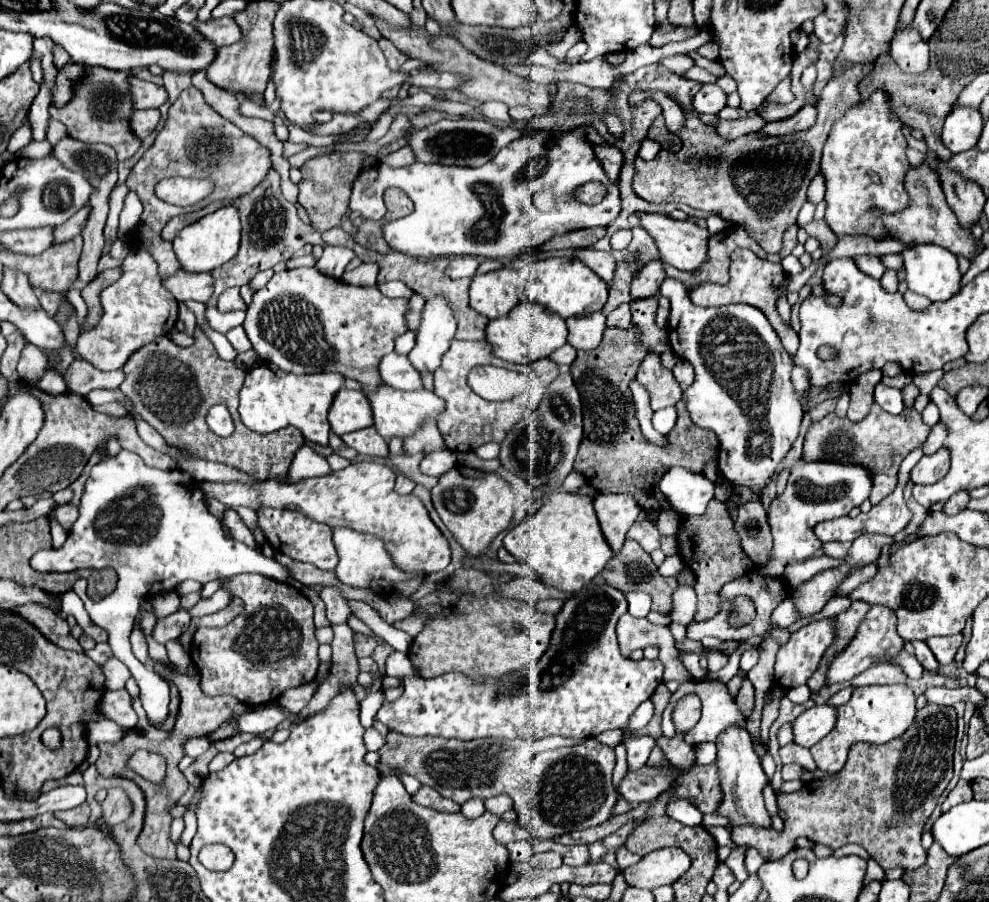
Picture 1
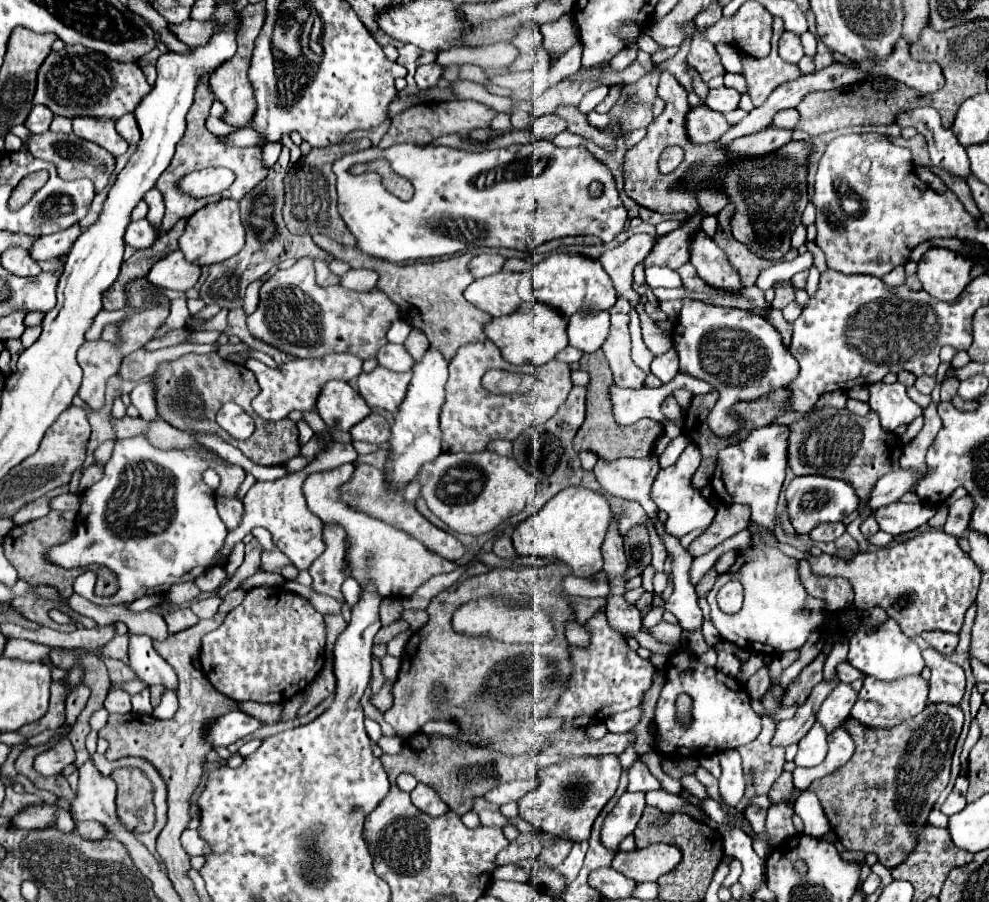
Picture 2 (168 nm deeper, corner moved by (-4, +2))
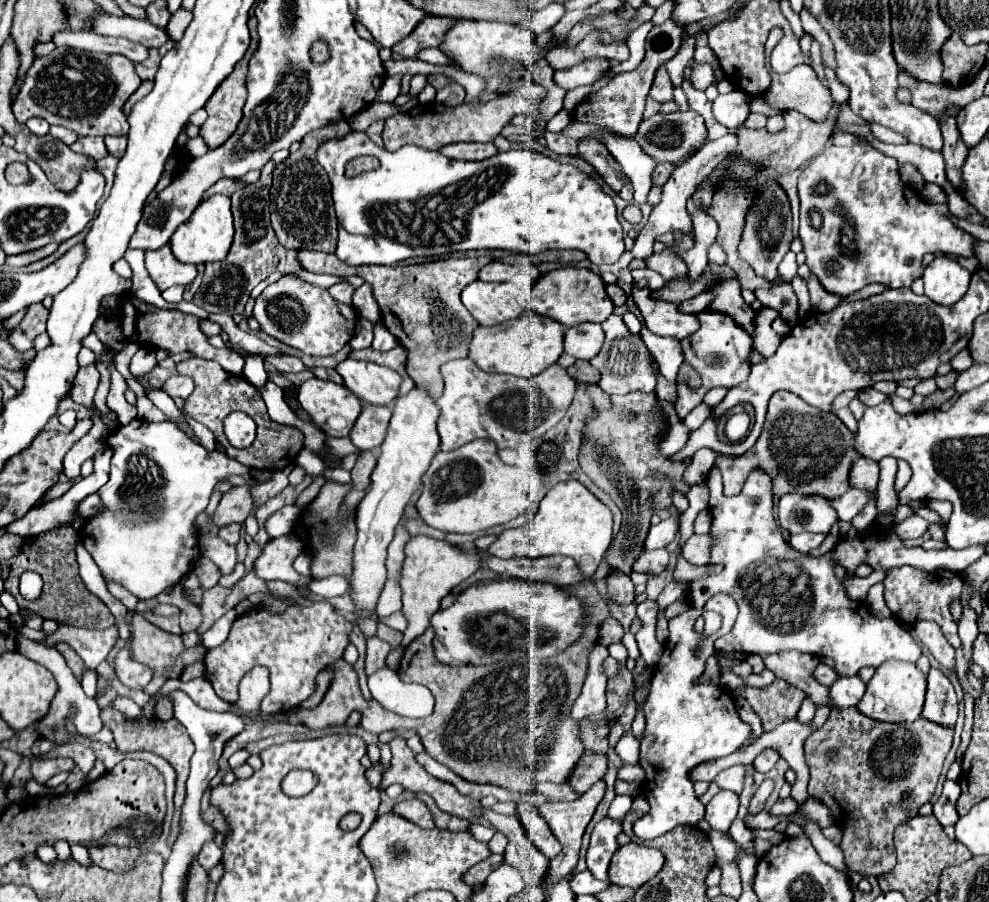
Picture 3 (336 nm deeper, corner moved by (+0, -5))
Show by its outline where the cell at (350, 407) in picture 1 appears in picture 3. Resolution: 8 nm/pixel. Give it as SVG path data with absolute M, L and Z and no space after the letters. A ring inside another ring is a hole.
M318 377L302 383L298 401L310 421L328 437L346 437L362 411L362 403L354 393Z

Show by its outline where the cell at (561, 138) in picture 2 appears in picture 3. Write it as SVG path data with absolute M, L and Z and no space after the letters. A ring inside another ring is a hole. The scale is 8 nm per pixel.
M459 142L454 145L446 145L440 149L442 155L450 157L450 159L464 159L464 161L482 161L488 157L494 157L498 153L496 145L492 142L474 143Z

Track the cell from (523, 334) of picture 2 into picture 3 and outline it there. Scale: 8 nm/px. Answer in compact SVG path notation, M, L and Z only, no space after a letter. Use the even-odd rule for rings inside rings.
M530 313L520 315L504 325L478 327L470 341L470 357L476 365L490 373L506 373L516 377L534 377L548 365L556 363L564 351L564 335L569 328L548 317Z

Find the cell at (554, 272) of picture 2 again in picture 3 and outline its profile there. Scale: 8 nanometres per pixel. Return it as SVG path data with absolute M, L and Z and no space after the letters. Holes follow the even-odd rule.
M584 267L554 269L546 275L540 275L540 279L534 283L534 289L532 289L532 311L546 315L554 321L560 321L566 327L572 327L584 321L602 323L610 317L612 309L614 309L614 303L610 301L606 293L606 285L600 279L600 275Z

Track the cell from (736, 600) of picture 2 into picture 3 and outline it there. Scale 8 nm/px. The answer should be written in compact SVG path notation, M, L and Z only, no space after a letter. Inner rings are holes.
M728 593L714 595L708 601L708 609L722 615L722 627L708 637L694 629L698 609L688 609L668 621L670 637L654 669L652 689L644 705L646 731L640 743L640 765L646 769L644 791L650 811L634 825L634 833L640 839L656 839L676 825L696 827L704 819L704 805L694 795L688 773L704 761L734 753L752 737L752 727L740 719L736 701L728 689L696 683L704 671L706 659L714 653L714 641L730 633L738 617L738 603Z

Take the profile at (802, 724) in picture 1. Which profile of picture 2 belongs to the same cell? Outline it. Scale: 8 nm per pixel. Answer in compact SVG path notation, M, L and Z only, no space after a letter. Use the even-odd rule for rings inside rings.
M838 684L824 700L816 720L820 720L828 732L840 728L840 724L850 716L856 698L858 694L852 690L850 684Z

